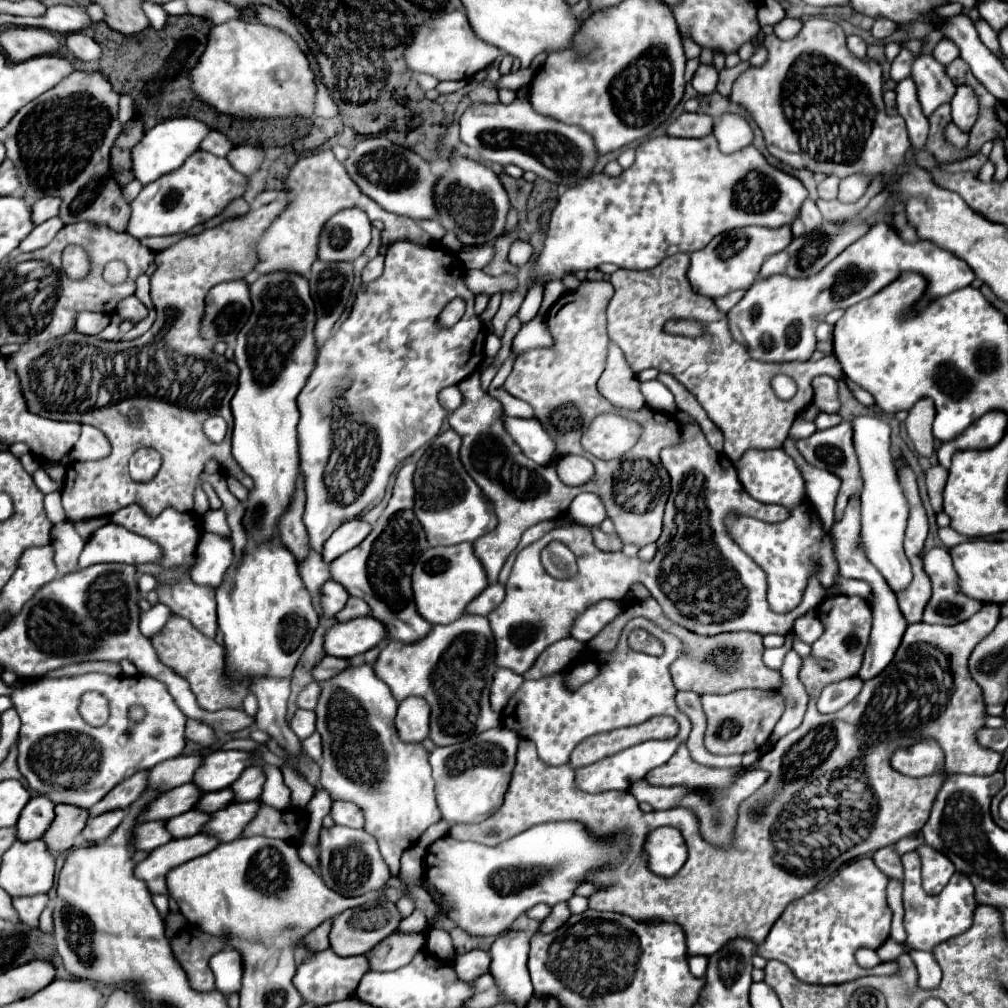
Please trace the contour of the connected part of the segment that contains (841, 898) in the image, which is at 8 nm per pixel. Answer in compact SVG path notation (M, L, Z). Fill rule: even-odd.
M869 855L853 859L821 881L811 893L789 903L767 939L757 947L757 955L787 963L795 977L805 983L837 985L863 975L895 975L899 971L895 963L863 969L855 961L857 949L879 949L889 935L891 919L885 901L887 881L887 875Z

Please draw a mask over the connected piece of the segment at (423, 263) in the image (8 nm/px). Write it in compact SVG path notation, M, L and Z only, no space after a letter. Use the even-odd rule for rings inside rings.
M407 239L393 243L385 257L383 275L377 281L363 285L357 291L349 317L341 323L339 331L321 345L317 367L313 369L313 373L307 379L307 385L297 397L297 407L301 413L299 427L297 427L299 439L301 439L301 471L305 475L305 495L307 495L303 523L309 531L311 547L317 553L323 553L325 541L339 525L361 517L367 509L375 507L383 499L385 487L395 467L439 433L443 419L447 417L447 411L439 405L439 399L437 399L439 391L467 379L473 371L477 371L477 367L485 359L483 345L487 337L487 327L483 325L481 317L473 309L475 295L463 283L465 269L457 269L459 263L455 253L451 253L451 267L449 267L449 253L451 251L433 247L431 243L421 245ZM455 297L461 297L467 301L467 311L457 325L443 329L437 325L437 315ZM333 411L359 411L359 425L371 427L375 431L375 439L379 447L379 457L373 465L371 481L365 485L361 495L347 507L327 501L327 489L323 483L323 473L325 473L329 455L333 451L333 427L331 427Z

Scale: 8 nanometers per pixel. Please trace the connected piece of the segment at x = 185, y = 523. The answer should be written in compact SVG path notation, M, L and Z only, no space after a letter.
M129 505L129 507L123 507L117 513L109 515L109 521L123 525L137 535L145 535L147 539L153 539L155 543L159 543L163 547L163 555L165 555L165 559L161 559L161 563L159 563L161 567L175 567L175 565L191 563L193 551L195 551L197 541L201 537L199 517L191 515L191 513L179 513L179 511L173 511L173 509L165 509L161 515L149 517L139 505Z

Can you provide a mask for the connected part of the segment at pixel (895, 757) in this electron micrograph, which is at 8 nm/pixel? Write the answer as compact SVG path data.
M921 739L911 747L899 747L891 755L891 767L909 777L925 777L943 769L943 751L937 741Z

